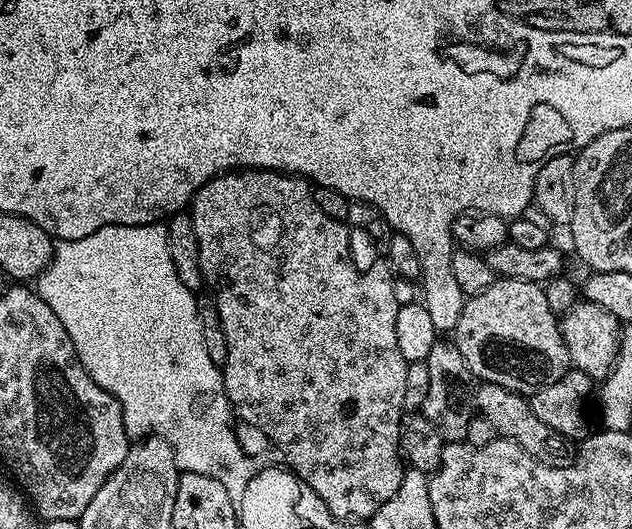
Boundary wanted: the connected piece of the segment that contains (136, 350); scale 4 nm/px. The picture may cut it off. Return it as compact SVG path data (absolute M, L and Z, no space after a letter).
M158 221L134 227L101 227L95 233L84 235L78 239L61 239L54 246L53 260L45 267L44 273L37 276L35 290L43 297L43 301L47 301L47 305L51 305L51 313L55 313L55 317L59 317L59 321L63 321L63 329L67 329L67 337L71 337L71 345L75 345L75 353L81 364L87 369L89 376L104 391L111 393L111 397L115 397L119 401L125 432L134 440L156 437L175 444L178 472L203 473L207 477L219 481L219 485L223 485L223 489L227 489L229 495L239 497L243 493L243 485L247 485L247 481L251 477L255 477L259 463L256 463L241 448L241 443L237 440L232 425L229 424L231 404L225 392L225 376L222 368L215 361L211 361L211 357L207 357L207 345L203 341L203 325L197 319L199 299L191 289L187 289L187 285L183 285L183 281L179 281L179 273L175 273L175 261L171 261L171 249L167 249L165 229L166 224Z

